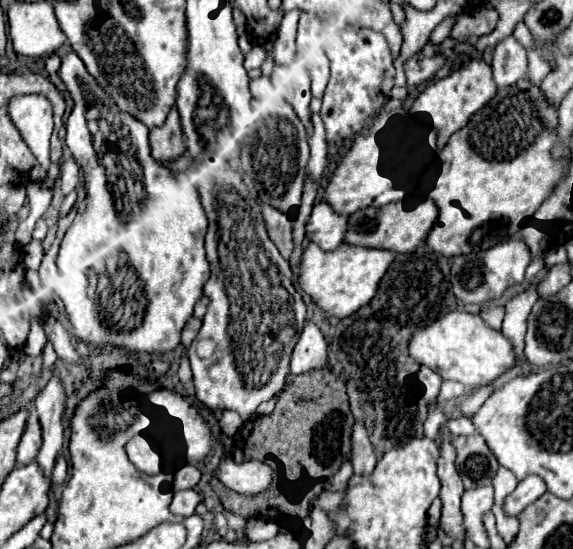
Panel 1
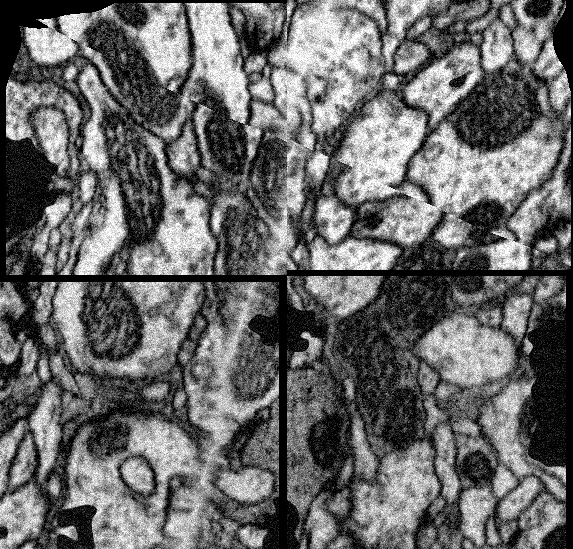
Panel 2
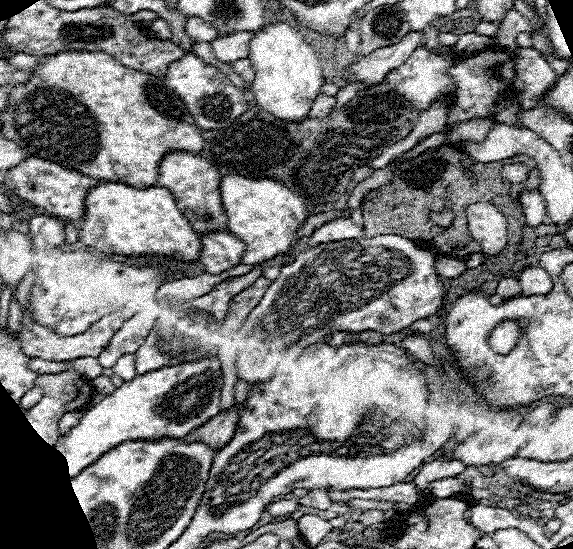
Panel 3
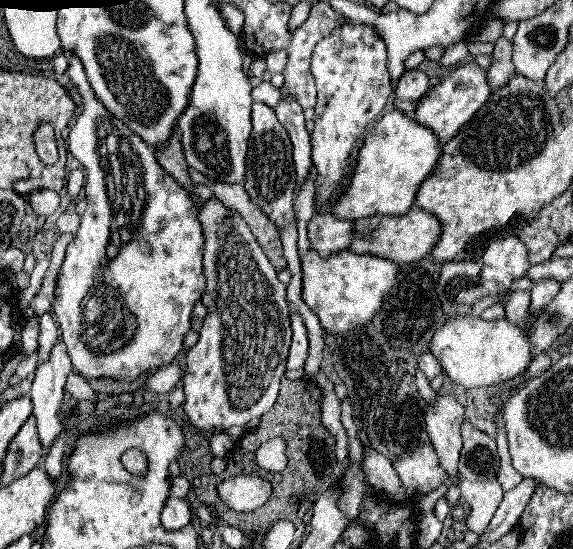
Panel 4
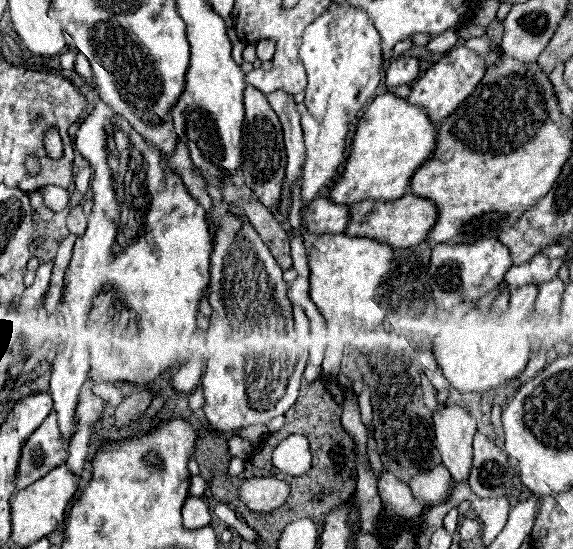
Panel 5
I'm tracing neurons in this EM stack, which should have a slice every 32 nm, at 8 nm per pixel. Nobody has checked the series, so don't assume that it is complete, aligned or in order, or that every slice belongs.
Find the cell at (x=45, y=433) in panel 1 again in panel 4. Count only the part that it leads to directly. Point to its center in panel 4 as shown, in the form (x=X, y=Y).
(x=47, y=394)

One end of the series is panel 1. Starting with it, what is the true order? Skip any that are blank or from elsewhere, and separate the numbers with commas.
1, 2, 3, 4, 5

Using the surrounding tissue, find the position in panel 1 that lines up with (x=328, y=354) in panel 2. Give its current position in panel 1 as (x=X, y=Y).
(x=329, y=354)

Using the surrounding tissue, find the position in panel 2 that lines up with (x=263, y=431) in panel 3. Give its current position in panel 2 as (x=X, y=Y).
(x=167, y=200)

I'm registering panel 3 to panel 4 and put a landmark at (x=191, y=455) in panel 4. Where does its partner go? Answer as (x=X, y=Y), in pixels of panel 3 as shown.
(x=474, y=289)

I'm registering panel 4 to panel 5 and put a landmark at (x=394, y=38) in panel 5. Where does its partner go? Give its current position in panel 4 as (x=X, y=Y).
(x=403, y=53)

